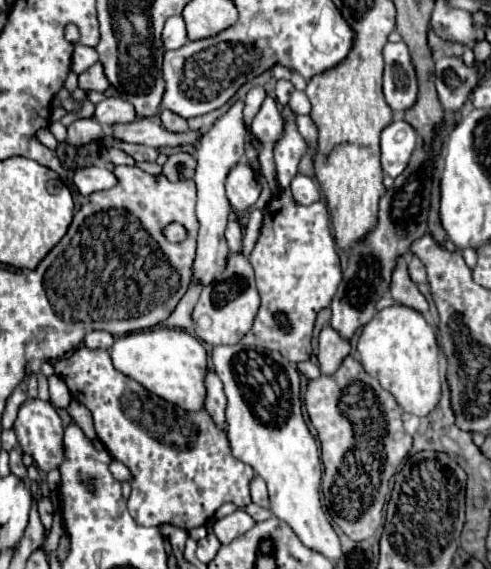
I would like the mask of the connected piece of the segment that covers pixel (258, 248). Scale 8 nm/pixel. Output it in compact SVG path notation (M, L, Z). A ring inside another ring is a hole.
M285 105L283 115L283 139L275 143L273 155L277 165L277 177L281 181L281 195L271 199L263 211L263 227L249 261L255 269L257 291L261 295L261 307L253 321L251 331L241 343L251 347L263 347L279 351L287 361L307 361L311 355L311 335L315 317L323 307L331 305L331 299L341 281L341 265L335 249L333 235L327 221L327 205L317 201L309 207L297 205L289 193L289 183L297 175L297 163L307 153L307 143L299 135L295 125L295 113Z

